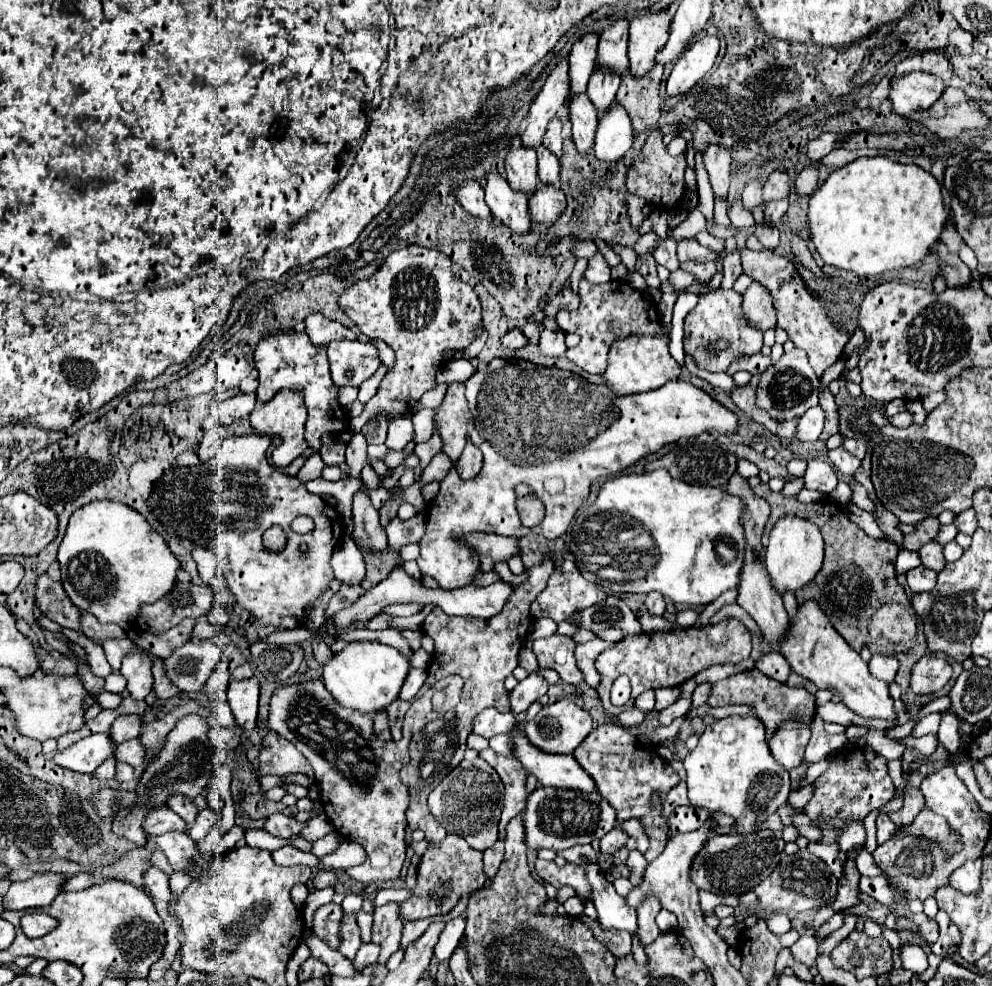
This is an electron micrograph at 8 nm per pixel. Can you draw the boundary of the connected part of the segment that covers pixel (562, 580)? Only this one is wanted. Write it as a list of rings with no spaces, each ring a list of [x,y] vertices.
[[[566,559],[552,571],[546,589],[530,605],[530,615],[534,619],[550,617],[560,623],[566,621],[572,611],[592,607],[606,597],[608,593],[604,589],[600,589],[596,583],[586,581],[580,571],[576,571],[572,559]]]

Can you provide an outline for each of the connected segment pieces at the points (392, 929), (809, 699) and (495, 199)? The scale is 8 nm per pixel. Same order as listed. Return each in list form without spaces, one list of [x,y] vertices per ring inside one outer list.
[[[390,902],[374,911],[372,943],[380,945],[378,965],[386,965],[389,957],[400,947],[403,920],[399,915],[399,903]]]
[[[752,669],[752,671],[746,671],[746,673],[738,673],[734,677],[728,677],[724,681],[718,681],[712,685],[712,691],[710,691],[710,697],[706,701],[710,707],[718,707],[718,705],[734,705],[734,703],[746,703],[746,705],[752,705],[752,713],[758,715],[758,719],[762,719],[762,723],[768,727],[768,735],[776,729],[770,729],[774,725],[778,725],[780,721],[792,717],[794,713],[800,711],[800,719],[804,719],[804,723],[810,723],[814,713],[816,713],[816,701],[814,701],[814,695],[808,693],[806,689],[802,687],[788,687],[784,683],[778,683],[774,679],[768,679],[764,675],[760,675],[760,671]]]
[[[486,173],[484,193],[486,205],[490,207],[494,217],[504,221],[504,225],[508,225],[516,233],[528,233],[528,195],[516,193],[500,173]]]

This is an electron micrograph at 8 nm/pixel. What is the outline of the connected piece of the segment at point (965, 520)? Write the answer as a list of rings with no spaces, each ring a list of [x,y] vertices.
[[[966,509],[966,511],[962,511],[962,513],[956,517],[954,525],[956,525],[962,533],[972,535],[972,533],[976,531],[976,511],[974,511],[974,509]]]

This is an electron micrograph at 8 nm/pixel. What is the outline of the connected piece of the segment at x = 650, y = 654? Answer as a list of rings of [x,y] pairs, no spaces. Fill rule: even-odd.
[[[726,619],[718,625],[706,627],[686,627],[674,631],[658,633],[640,633],[628,639],[618,641],[612,649],[602,651],[596,657],[596,669],[600,673],[600,683],[594,687],[608,715],[620,715],[622,711],[634,707],[634,701],[640,693],[660,687],[678,687],[684,681],[698,675],[702,669],[718,663],[740,663],[750,657],[752,637],[750,631],[738,619]],[[626,675],[632,685],[632,697],[624,707],[614,707],[610,703],[610,687],[616,677]]]

